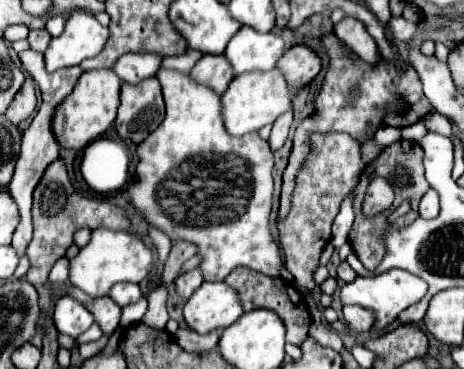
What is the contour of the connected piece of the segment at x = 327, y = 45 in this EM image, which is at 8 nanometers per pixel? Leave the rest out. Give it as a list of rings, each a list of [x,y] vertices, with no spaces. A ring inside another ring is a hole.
[[[333,34],[323,38],[323,48],[331,60],[329,72],[323,82],[323,88],[327,88],[327,102],[325,102],[325,96],[321,96],[321,100],[315,102],[315,112],[297,126],[293,150],[289,156],[289,166],[285,168],[285,176],[283,176],[279,218],[283,218],[289,212],[289,200],[291,200],[291,192],[295,186],[295,174],[301,168],[309,152],[307,150],[309,132],[347,132],[353,138],[361,138],[361,132],[367,124],[375,126],[375,130],[379,126],[403,128],[403,126],[419,122],[425,114],[431,112],[431,104],[427,102],[421,90],[421,82],[415,70],[405,70],[405,74],[397,74],[395,66],[383,58],[379,58],[375,66],[369,66],[357,56],[355,58],[347,56],[347,52],[341,48],[339,40]]]

